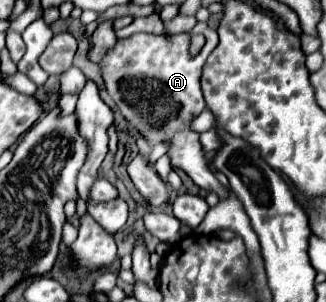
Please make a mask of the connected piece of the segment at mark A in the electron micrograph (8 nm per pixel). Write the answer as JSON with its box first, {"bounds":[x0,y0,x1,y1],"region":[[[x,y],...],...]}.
{"bounds":[101,22,227,198],"region":[[[197,22],[191,32],[203,34],[207,38],[203,50],[193,58],[189,56],[189,34],[157,36],[139,32],[117,40],[115,46],[105,52],[101,60],[101,74],[109,96],[115,100],[117,108],[137,134],[141,134],[151,144],[167,142],[167,154],[175,170],[183,170],[199,188],[227,198],[227,190],[219,184],[211,162],[203,154],[199,132],[191,130],[193,118],[205,108],[199,78],[207,56],[217,46],[217,32],[205,22]]]}

